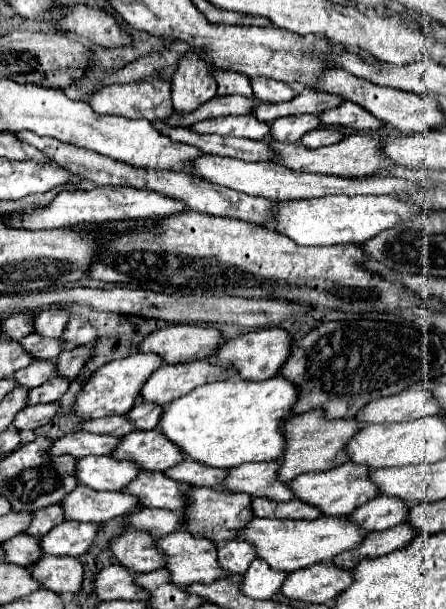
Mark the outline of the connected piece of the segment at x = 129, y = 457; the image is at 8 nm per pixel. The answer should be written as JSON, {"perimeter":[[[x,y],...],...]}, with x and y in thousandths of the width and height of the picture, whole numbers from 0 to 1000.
{"perimeter":[[[348,704],[298,708],[294,714],[271,718],[262,741],[249,741],[249,750],[262,757],[298,757],[330,773],[370,773],[415,754],[406,741]]]}

